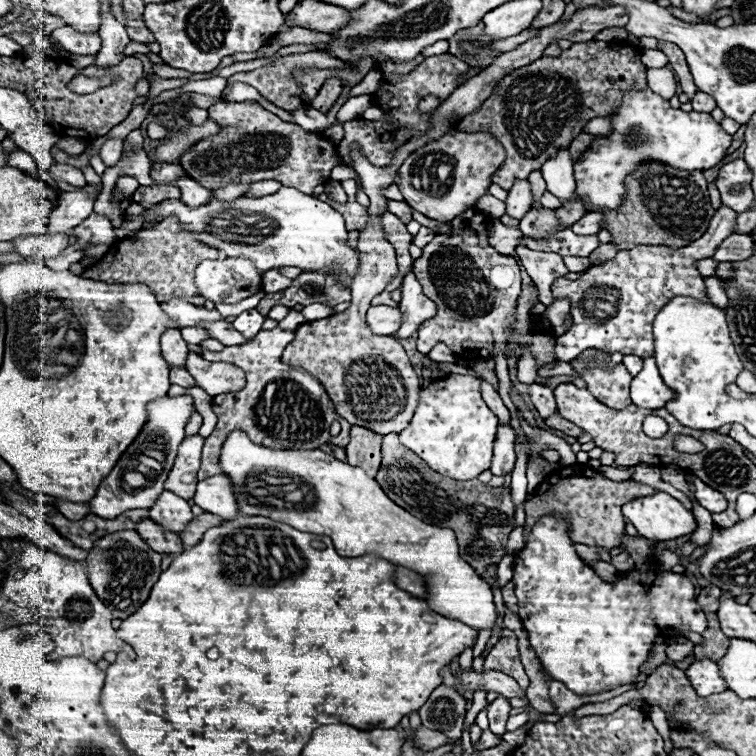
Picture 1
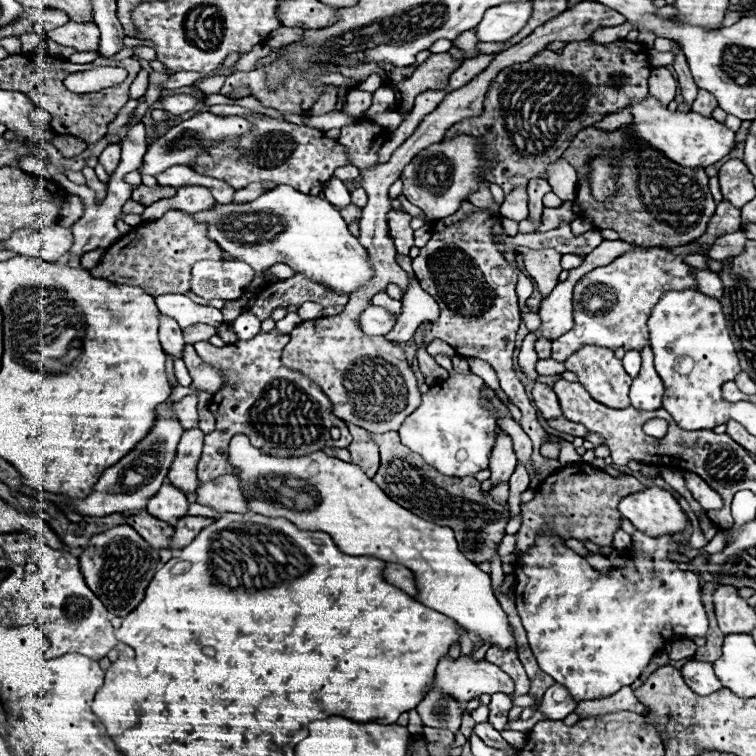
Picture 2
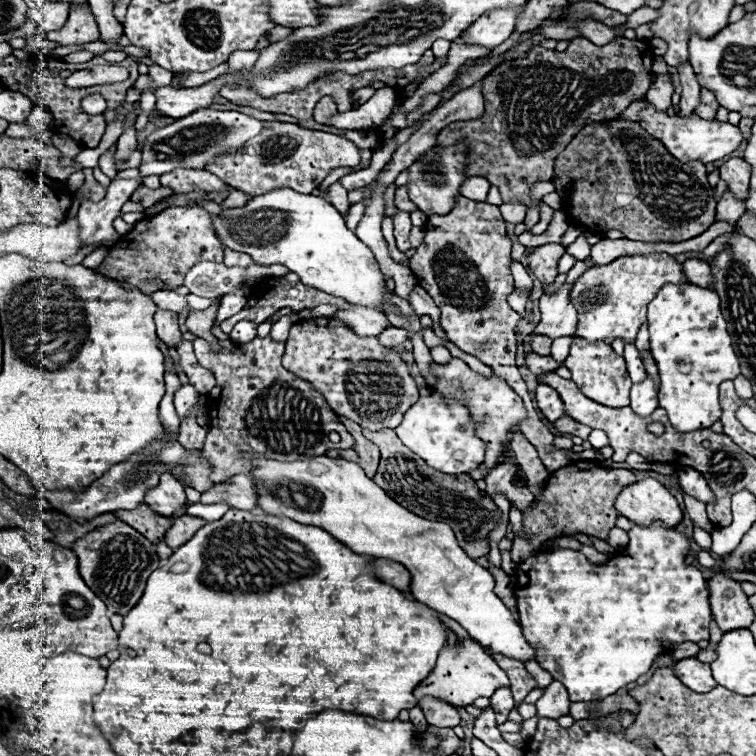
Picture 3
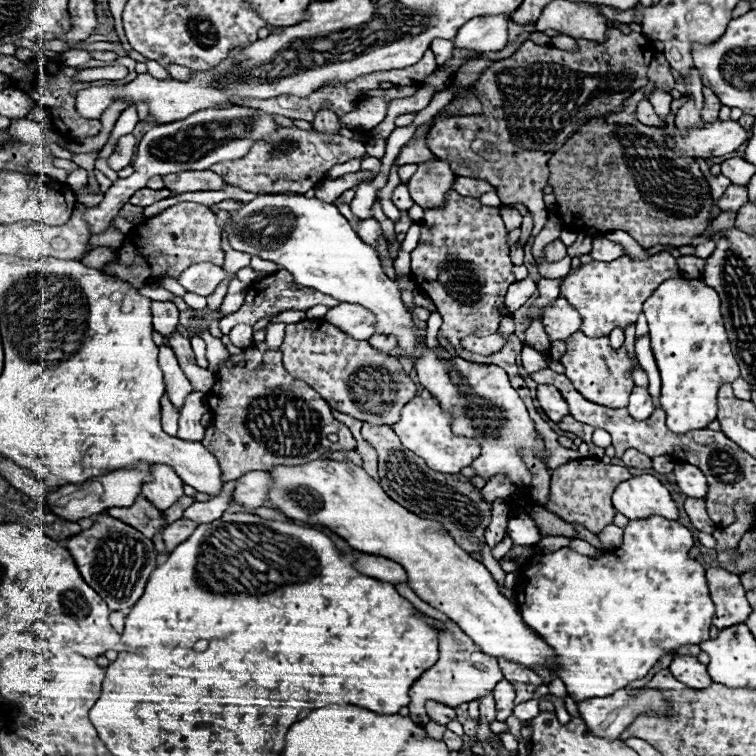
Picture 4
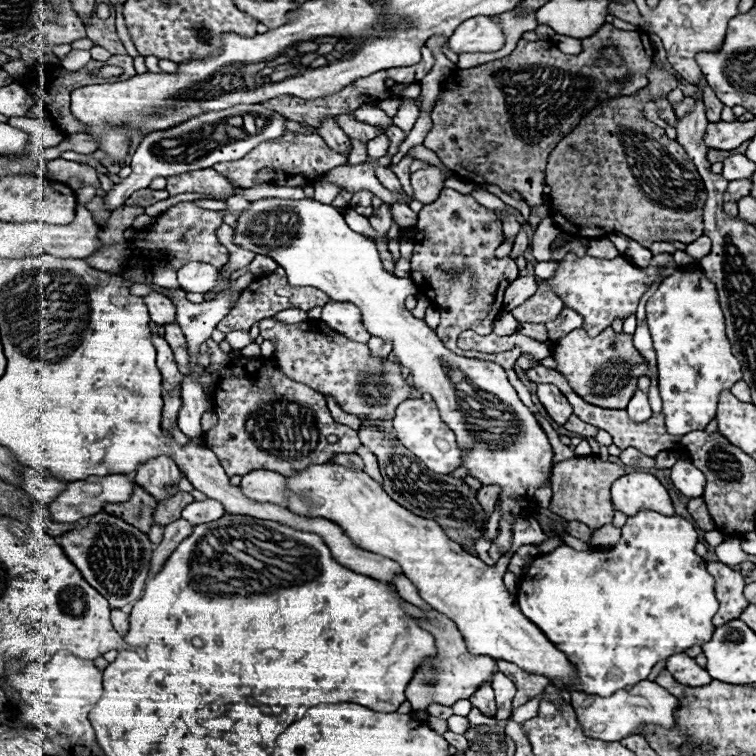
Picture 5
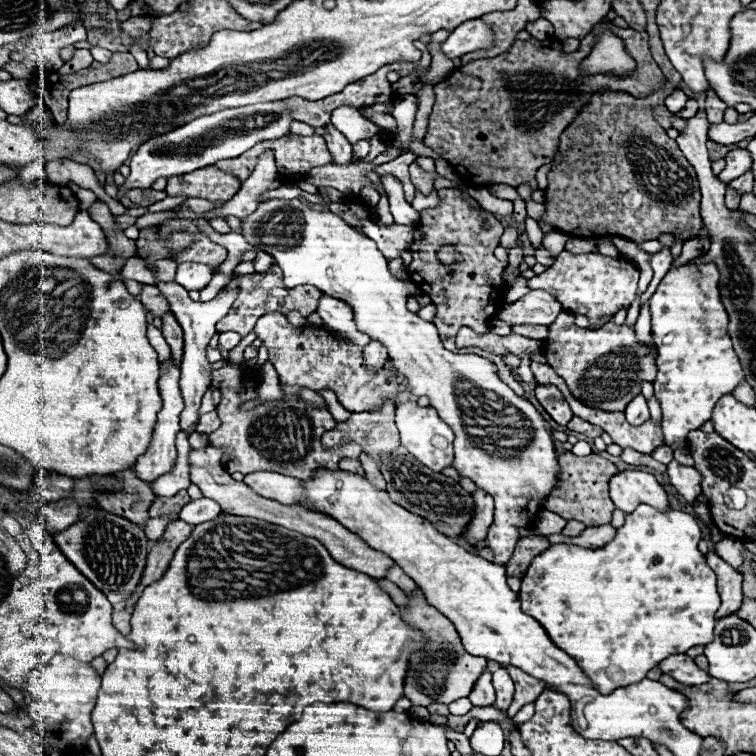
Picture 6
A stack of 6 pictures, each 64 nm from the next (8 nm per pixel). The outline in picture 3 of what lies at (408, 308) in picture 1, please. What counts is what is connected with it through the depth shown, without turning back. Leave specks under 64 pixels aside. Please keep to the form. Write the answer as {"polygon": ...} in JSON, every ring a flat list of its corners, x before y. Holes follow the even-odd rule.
{"polygon":[[416,286,416,288,412,290,412,294,410,294,410,300,408,300,408,302,412,304,412,308,416,310,416,314,418,314,418,316,428,314,428,316,432,316,432,320,438,320,438,318,440,318,440,310,438,310,438,306,436,306,436,304,434,304,434,300,426,294,426,290,424,290,424,288],[390,326,390,328,386,328,382,334,378,334,376,338,378,338,378,342,380,342,382,346,386,346,386,348,394,348,394,346,402,344,404,340,408,340,410,334,408,334,408,330,404,330,404,328]]}

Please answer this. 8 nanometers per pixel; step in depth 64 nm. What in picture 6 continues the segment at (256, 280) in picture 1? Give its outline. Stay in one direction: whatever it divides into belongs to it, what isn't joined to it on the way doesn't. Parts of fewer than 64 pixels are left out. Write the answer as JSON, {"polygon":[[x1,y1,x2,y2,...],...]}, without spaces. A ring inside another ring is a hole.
{"polygon":[[182,262,176,270,176,282,190,290,202,290,212,280,212,268,198,262]]}

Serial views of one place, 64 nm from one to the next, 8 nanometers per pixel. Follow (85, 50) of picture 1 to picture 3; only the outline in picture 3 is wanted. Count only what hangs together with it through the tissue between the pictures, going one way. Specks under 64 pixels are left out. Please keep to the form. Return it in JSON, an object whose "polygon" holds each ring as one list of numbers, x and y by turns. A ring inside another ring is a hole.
{"polygon":[[88,2,72,4,70,6,70,18,68,18,66,26,56,30,56,32,48,32,46,38,54,40,62,46,88,44,88,42,98,40,100,32,98,32,98,24,94,20,94,14,90,10,90,4]]}

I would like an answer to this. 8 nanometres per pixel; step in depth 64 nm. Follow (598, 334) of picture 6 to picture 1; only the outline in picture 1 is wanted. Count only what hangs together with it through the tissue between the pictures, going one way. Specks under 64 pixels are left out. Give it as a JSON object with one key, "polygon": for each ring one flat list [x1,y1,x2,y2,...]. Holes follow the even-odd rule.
{"polygon":[[574,358,570,364,574,368,574,372,578,372,584,382,586,388,592,392,592,396,614,408,614,410,622,410,626,406,630,406,630,382,632,376,628,374,628,370,624,368,624,364,616,364,614,368,606,370,602,366,596,368,582,368,582,358]]}

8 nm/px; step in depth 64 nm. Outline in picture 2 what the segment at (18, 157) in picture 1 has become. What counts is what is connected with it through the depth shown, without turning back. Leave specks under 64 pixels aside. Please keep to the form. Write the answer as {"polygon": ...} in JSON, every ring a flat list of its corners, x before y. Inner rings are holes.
{"polygon":[[32,156,22,158,22,160,20,160,20,168,26,170,26,172,30,172,30,174,40,174,40,176,46,176,46,174,48,174,48,172,46,172,46,164,40,162,38,158,32,158]]}

